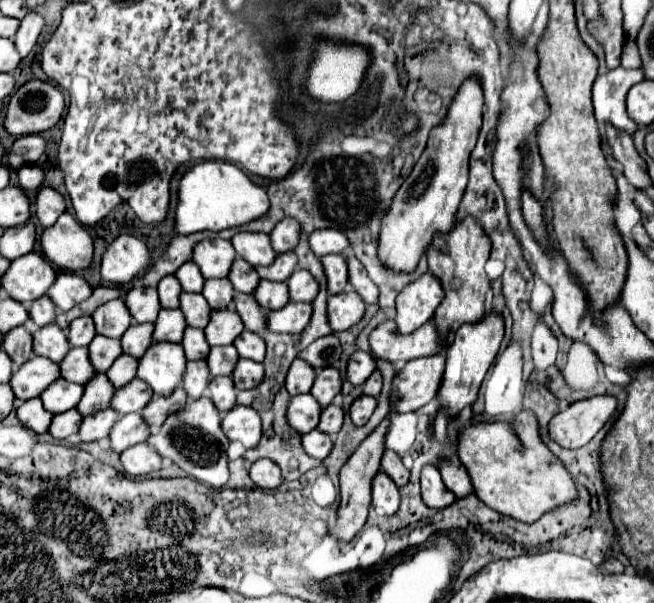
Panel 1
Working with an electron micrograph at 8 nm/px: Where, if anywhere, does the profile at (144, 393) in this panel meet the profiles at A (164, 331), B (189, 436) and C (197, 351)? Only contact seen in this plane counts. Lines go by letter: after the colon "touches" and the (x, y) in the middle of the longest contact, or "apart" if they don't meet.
A: apart
B: apart
C: apart

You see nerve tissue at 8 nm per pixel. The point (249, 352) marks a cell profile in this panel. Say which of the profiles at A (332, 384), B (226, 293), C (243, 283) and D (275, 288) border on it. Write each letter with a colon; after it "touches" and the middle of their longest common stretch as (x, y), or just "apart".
A: apart
B: apart
C: apart
D: apart

